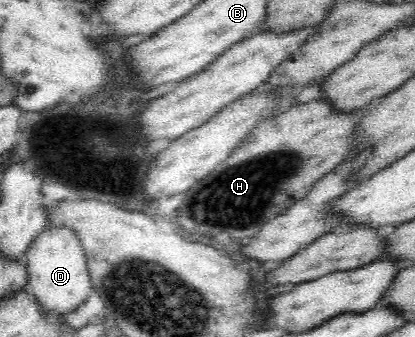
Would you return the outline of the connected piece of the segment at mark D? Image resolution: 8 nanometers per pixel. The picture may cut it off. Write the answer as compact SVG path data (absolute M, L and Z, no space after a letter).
M47 222L28 246L25 263L29 275L26 288L33 298L40 302L44 311L58 309L64 315L77 308L82 301L86 301L93 288L88 264L86 264L86 252L80 244L78 234L68 224L54 226Z

